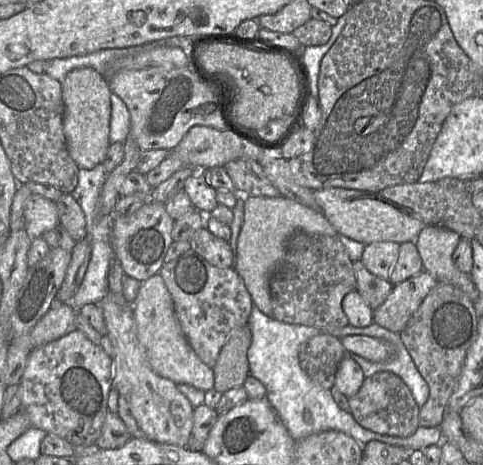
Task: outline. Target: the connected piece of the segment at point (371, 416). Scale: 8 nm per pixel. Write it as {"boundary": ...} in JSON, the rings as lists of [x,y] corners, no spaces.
{"boundary":[[[383,371],[364,379],[359,391],[349,398],[350,413],[364,428],[394,437],[407,437],[419,427],[420,407],[411,390],[396,374]]]}

